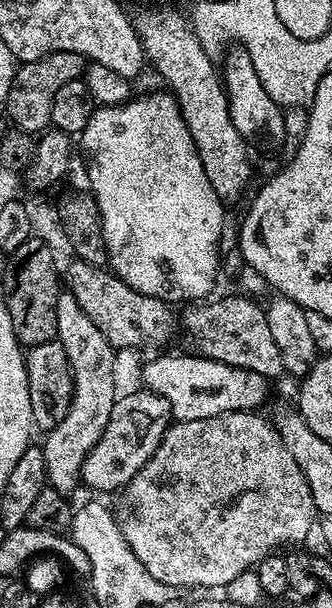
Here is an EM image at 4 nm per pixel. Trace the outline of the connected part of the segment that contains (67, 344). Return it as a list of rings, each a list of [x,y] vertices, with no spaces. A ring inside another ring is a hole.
[[[63,290],[56,301],[57,343],[64,345],[64,353],[68,353],[68,365],[74,372],[74,400],[70,403],[68,413],[64,413],[64,421],[50,431],[45,432],[46,443],[41,444],[46,462],[46,477],[49,486],[63,493],[70,493],[79,486],[82,478],[82,466],[88,453],[100,441],[100,433],[104,433],[104,425],[108,425],[108,417],[112,413],[112,405],[116,402],[114,395],[114,355],[116,348],[88,321],[88,313],[76,305],[76,297]]]

